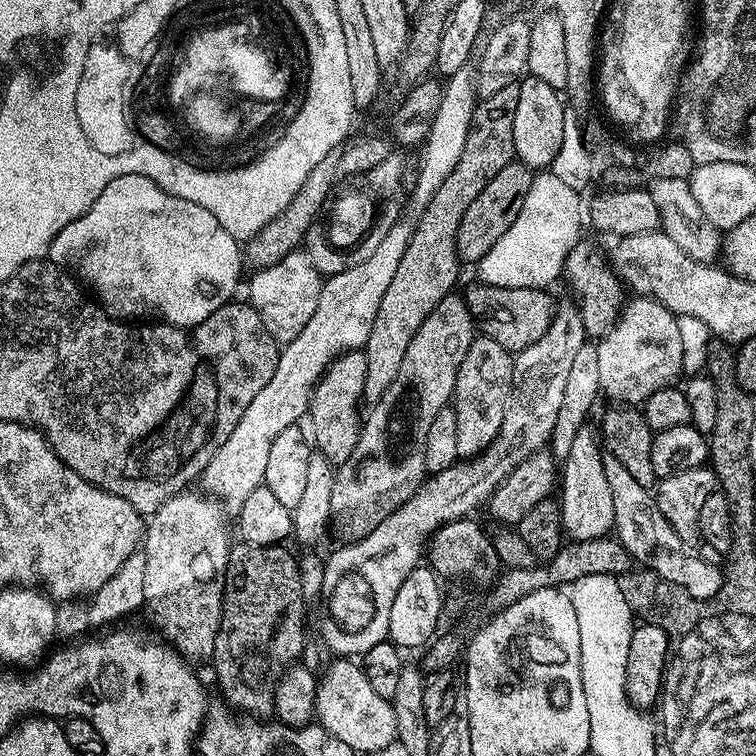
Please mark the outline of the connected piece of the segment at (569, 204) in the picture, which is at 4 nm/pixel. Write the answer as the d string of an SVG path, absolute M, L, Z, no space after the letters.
M544 170L537 173L531 182L530 191L523 199L521 213L515 218L510 229L498 240L497 245L480 260L478 271L481 281L486 284L502 286L506 289L547 289L549 285L563 275L567 267L569 254L575 249L581 240L580 232L584 227L584 204L581 193L574 189L562 178Z

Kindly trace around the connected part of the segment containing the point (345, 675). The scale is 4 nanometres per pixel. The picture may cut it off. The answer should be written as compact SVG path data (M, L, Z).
M336 658L333 661L328 672L319 673L318 676L316 705L314 707L315 719L321 728L325 728L327 732L334 734L334 738L346 742L346 746L353 748L357 754L364 754L364 752L379 753L381 749L387 748L396 740L396 719L392 705L373 690L363 667L355 659Z

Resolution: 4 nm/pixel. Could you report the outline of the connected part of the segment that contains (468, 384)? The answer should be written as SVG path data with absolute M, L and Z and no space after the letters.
M489 336L475 337L466 350L466 358L458 366L456 385L452 391L450 410L457 418L457 454L460 458L481 455L502 426L508 400L512 396L513 353L508 352Z

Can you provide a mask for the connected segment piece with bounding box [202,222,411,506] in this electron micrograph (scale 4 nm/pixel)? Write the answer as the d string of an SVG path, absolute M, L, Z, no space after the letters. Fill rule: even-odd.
M395 223L383 239L382 246L365 263L327 277L321 283L318 310L314 310L314 318L306 322L306 330L302 330L298 338L280 348L274 378L270 378L270 382L266 382L266 386L254 394L254 402L246 406L238 426L230 430L230 438L218 446L218 454L210 458L203 470L205 490L213 492L222 503L238 506L246 502L246 497L258 485L263 484L266 461L270 459L270 446L274 446L274 438L278 438L278 434L292 424L300 424L303 416L305 419L312 394L328 368L344 353L363 349L368 343L378 306L382 303L382 294L386 294L390 278L394 278L394 270L398 270L411 236L409 227L401 224Z

